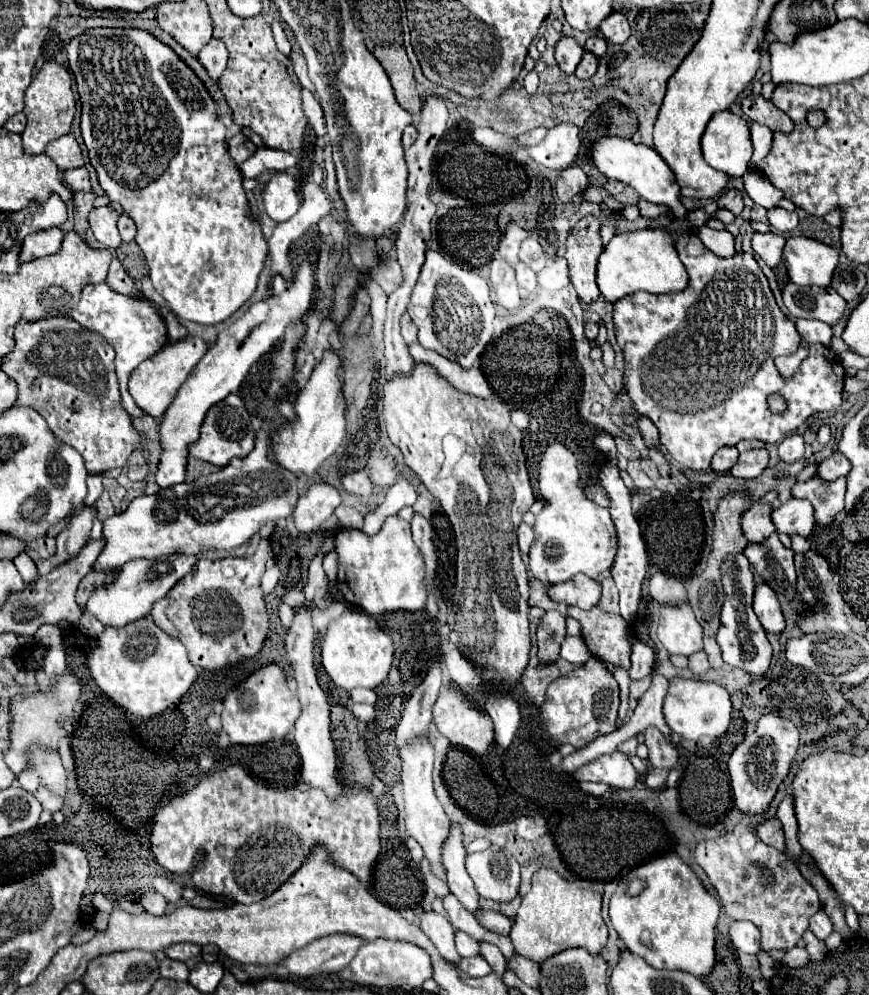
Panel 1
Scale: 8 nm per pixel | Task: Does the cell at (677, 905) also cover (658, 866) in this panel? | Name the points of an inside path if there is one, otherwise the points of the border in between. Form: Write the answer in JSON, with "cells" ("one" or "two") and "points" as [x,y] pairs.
{"cells":"one","points":[[673,906]]}

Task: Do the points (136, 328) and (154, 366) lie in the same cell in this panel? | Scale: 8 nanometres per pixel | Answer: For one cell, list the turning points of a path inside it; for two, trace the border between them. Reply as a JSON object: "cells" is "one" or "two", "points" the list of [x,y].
{"cells":"two","points":[[142,412],[142,409],[129,393],[128,382],[130,376],[143,361],[156,355],[169,342]]}

